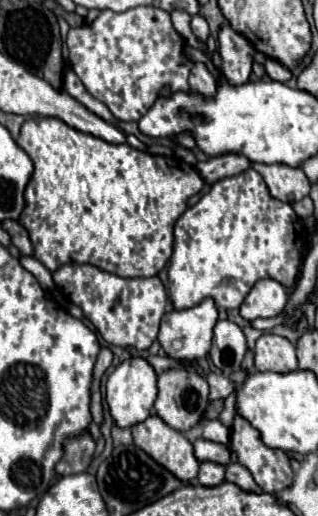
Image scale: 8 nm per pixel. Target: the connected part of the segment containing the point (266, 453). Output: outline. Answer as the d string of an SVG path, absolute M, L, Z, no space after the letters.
M235 413L231 431L231 449L239 455L255 483L267 493L279 493L293 483L293 471L289 467L289 457L281 449L271 449L261 441L261 435L247 419Z

